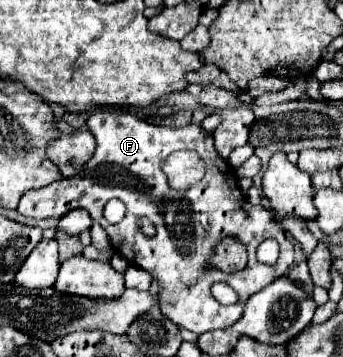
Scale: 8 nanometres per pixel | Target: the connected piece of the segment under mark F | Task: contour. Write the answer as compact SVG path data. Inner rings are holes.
M101 111L89 117L87 127L97 139L97 151L85 165L85 169L71 179L61 179L43 189L25 193L17 211L33 219L59 219L71 209L89 211L91 219L107 231L115 253L125 257L131 265L149 271L151 277L159 281L161 311L175 325L185 327L195 335L233 325L243 315L247 297L251 297L259 289L265 289L277 277L283 277L291 267L293 243L285 237L283 227L273 219L271 211L251 205L241 189L237 189L239 185L235 171L231 169L229 161L223 161L223 157L215 153L213 135L201 125L191 123L181 129L157 127L125 111ZM177 147L189 147L193 150L187 151L197 151L207 163L205 177L197 183L197 187L189 187L187 191L171 189L167 185L165 173L161 171L165 157L169 153L179 153ZM113 197L121 199L127 207L123 221L117 225L107 223L103 217L103 207ZM139 217L149 217L153 221L153 225L157 227L155 237L145 237L139 231ZM223 237L235 237L245 245L249 263L243 271L231 275L217 269L207 271L211 253ZM267 237L277 239L281 247L279 259L273 265L259 263L255 257L259 243L263 243ZM215 281L223 281L233 287L239 295L239 303L229 307L221 305L211 295L211 285Z

